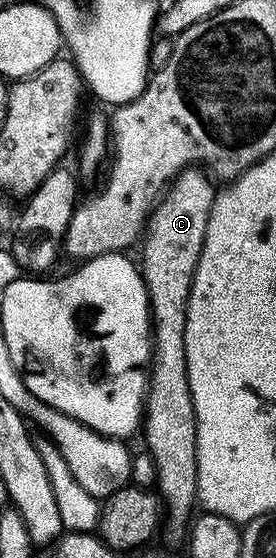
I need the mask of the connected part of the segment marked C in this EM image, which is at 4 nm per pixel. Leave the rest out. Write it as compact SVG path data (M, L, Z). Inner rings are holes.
M199 167L184 169L148 217L139 247L138 269L148 293L152 323L152 360L148 371L148 393L144 396L142 435L148 445L146 452L156 465L155 489L166 511L162 538L164 534L168 542L180 542L183 538L185 541L193 517L192 505L195 507L198 502L198 432L186 364L186 308L206 240L208 213L212 210L214 189L210 181L211 177Z

